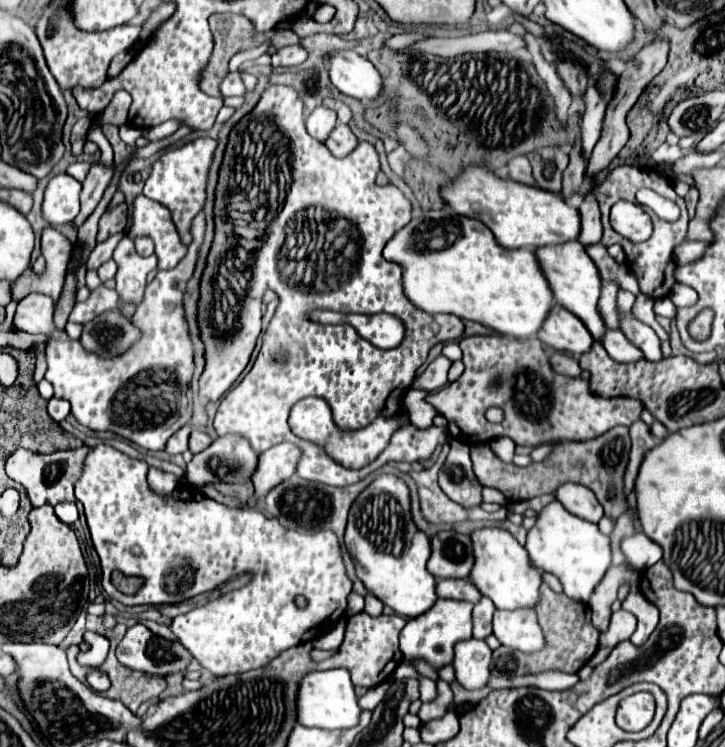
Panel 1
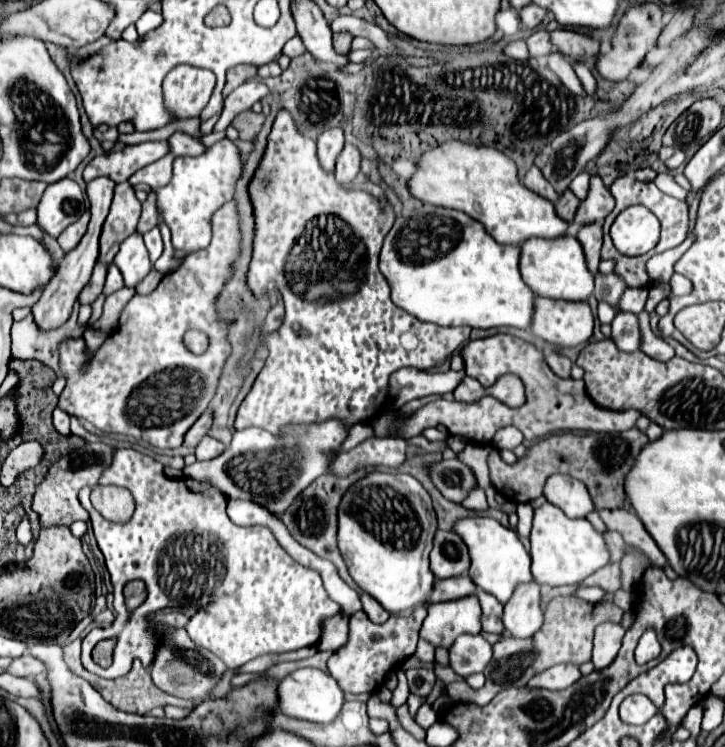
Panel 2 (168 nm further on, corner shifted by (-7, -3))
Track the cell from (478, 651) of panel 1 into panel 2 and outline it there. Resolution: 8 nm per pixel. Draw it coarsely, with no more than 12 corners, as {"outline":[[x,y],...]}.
{"outline":[[459,635],[449,649],[461,677],[481,673],[491,645],[481,635]]}

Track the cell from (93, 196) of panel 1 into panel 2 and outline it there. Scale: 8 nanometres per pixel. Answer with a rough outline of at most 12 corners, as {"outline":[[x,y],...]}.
{"outline":[[89,211],[59,237],[61,249],[71,251],[87,231]]}

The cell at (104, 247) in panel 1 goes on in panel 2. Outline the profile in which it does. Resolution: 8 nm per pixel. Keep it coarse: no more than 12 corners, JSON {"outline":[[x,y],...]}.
{"outline":[[97,263],[79,301],[93,303],[103,291],[107,263]]}

